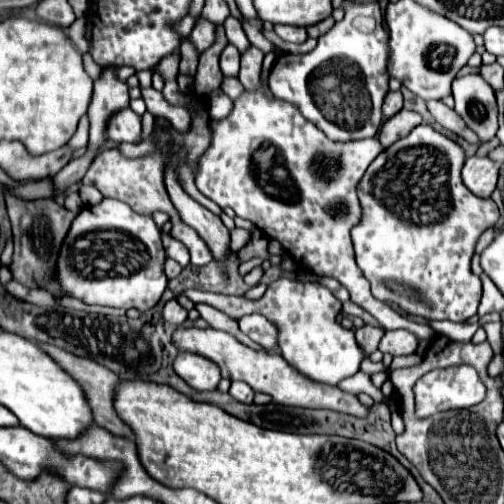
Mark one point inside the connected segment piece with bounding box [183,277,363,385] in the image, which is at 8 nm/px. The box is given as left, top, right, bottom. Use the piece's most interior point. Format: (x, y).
(309, 337)

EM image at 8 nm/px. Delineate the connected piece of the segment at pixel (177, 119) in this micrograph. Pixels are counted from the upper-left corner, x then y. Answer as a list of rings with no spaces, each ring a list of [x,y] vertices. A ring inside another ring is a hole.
[[[173,105],[173,111],[169,113],[169,121],[171,121],[171,125],[173,125],[175,129],[185,131],[185,129],[189,127],[189,113],[187,113],[185,109],[177,109],[177,107]]]

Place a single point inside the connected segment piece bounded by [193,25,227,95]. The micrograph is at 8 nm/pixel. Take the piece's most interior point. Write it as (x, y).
(208, 78)

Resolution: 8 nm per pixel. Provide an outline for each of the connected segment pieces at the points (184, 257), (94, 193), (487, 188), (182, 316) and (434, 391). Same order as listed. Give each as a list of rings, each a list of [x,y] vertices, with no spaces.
[[[163,233],[161,235],[161,241],[163,241],[163,247],[165,247],[167,257],[175,259],[181,267],[187,267],[189,265],[189,251],[187,251],[187,247],[181,241],[173,239],[169,233]]]
[[[81,186],[79,195],[85,205],[93,205],[93,203],[99,203],[103,199],[98,189],[92,186]]]
[[[469,157],[463,167],[463,183],[477,197],[491,197],[497,185],[499,165],[489,157]]]
[[[171,299],[171,301],[167,301],[167,305],[163,309],[163,317],[165,317],[165,321],[169,321],[173,325],[181,325],[187,319],[187,311],[177,303],[177,299]]]
[[[459,365],[459,367],[449,367],[449,369],[435,369],[423,375],[413,387],[413,393],[415,393],[415,413],[417,417],[425,419],[441,411],[467,409],[481,403],[485,397],[485,385],[481,383],[481,379],[477,379],[477,371],[473,371],[473,367]]]

